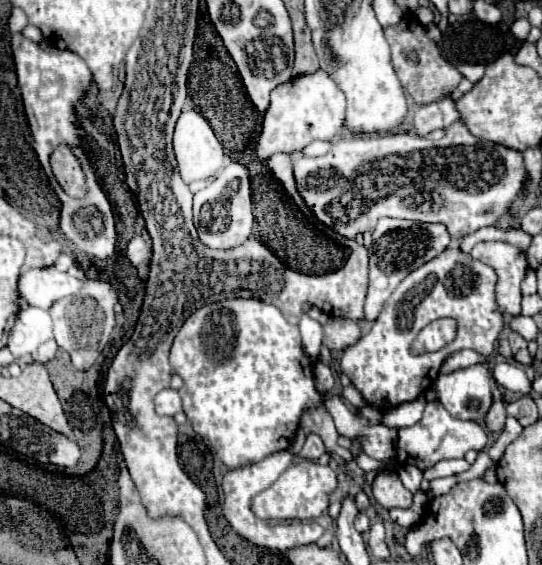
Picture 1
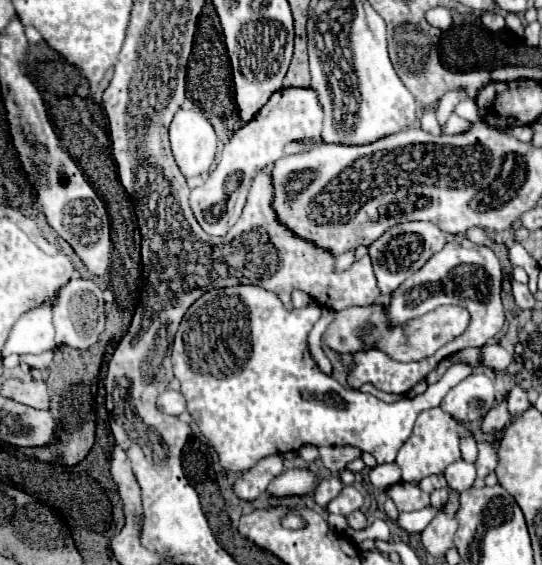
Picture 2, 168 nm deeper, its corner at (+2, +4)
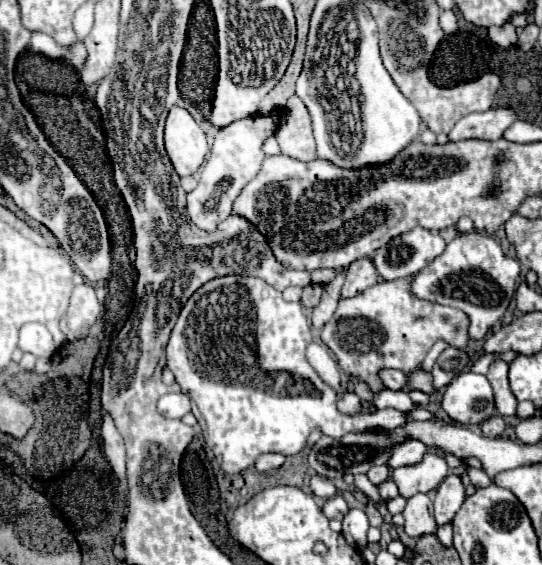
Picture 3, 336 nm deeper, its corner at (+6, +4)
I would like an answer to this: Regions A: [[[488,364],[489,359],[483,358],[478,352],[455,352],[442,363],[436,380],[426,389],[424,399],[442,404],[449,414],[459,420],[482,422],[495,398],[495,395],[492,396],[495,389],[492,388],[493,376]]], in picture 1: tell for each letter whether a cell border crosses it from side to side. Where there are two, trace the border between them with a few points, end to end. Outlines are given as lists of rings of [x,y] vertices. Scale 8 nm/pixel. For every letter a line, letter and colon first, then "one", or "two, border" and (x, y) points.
A: two, border (487, 364), (479, 362), (440, 373)

